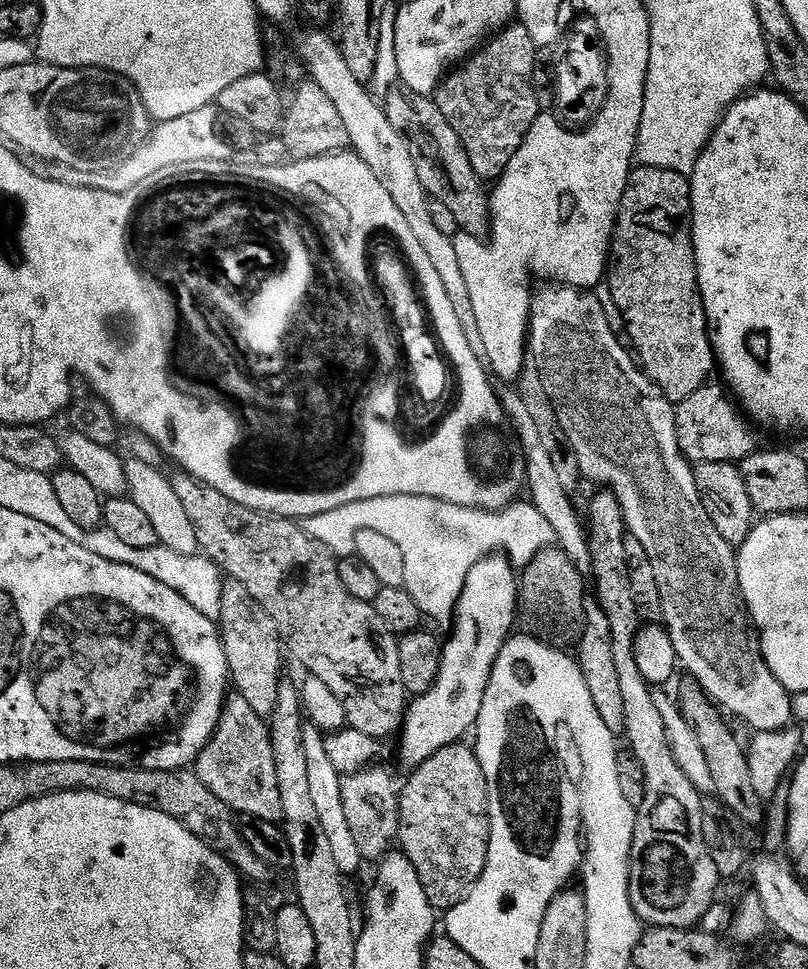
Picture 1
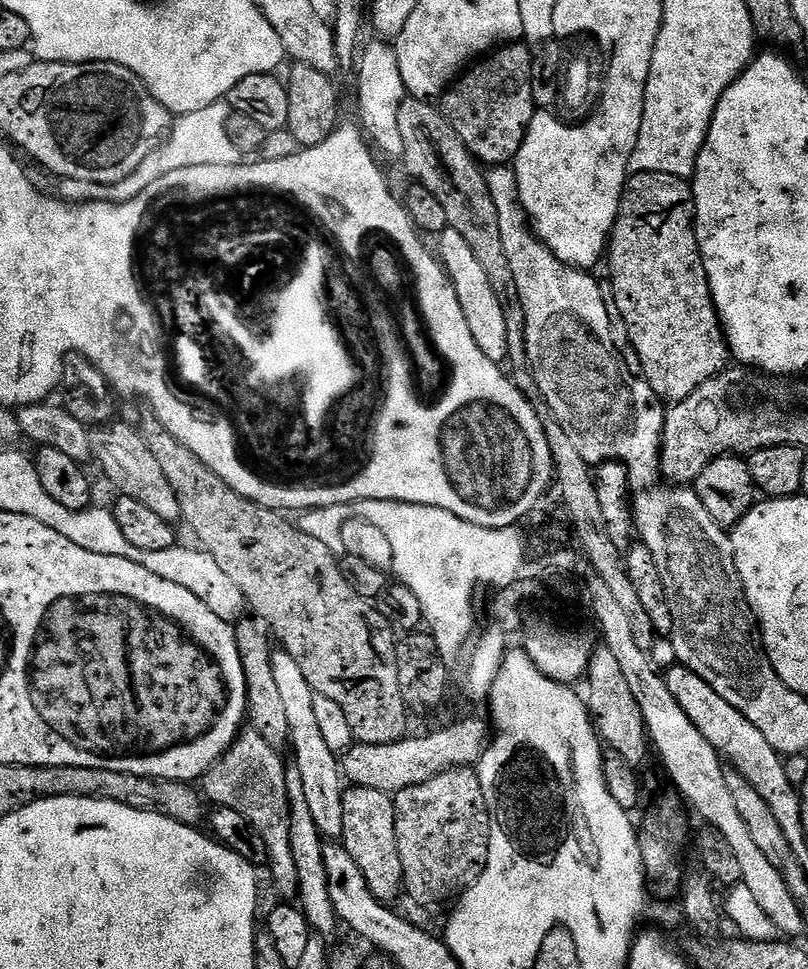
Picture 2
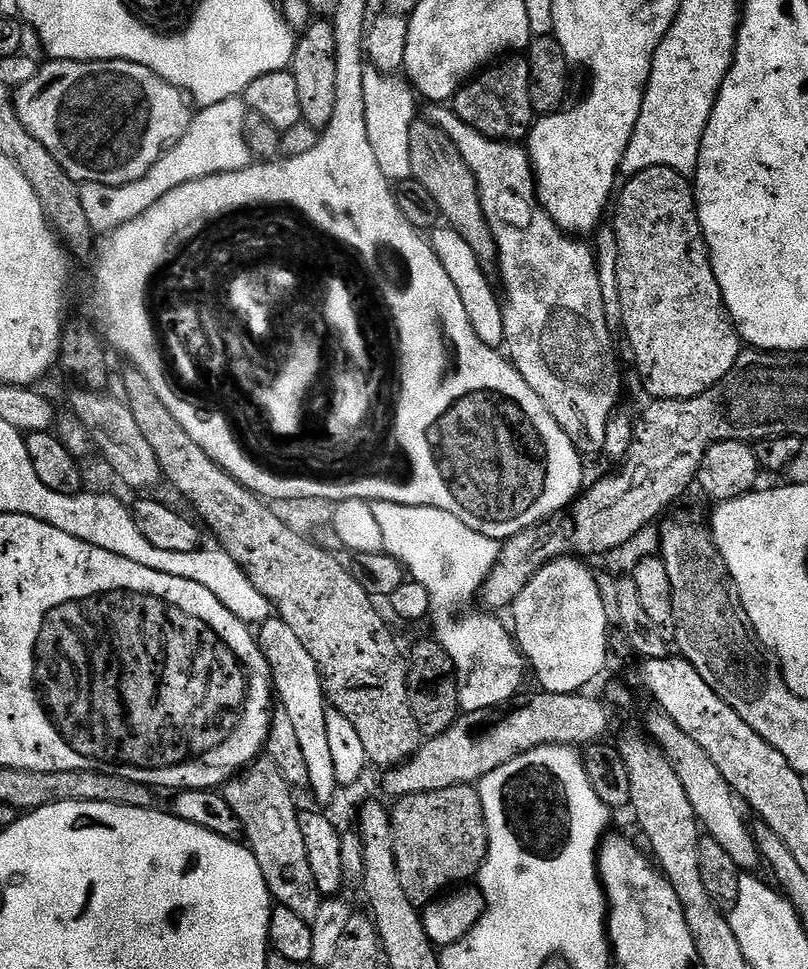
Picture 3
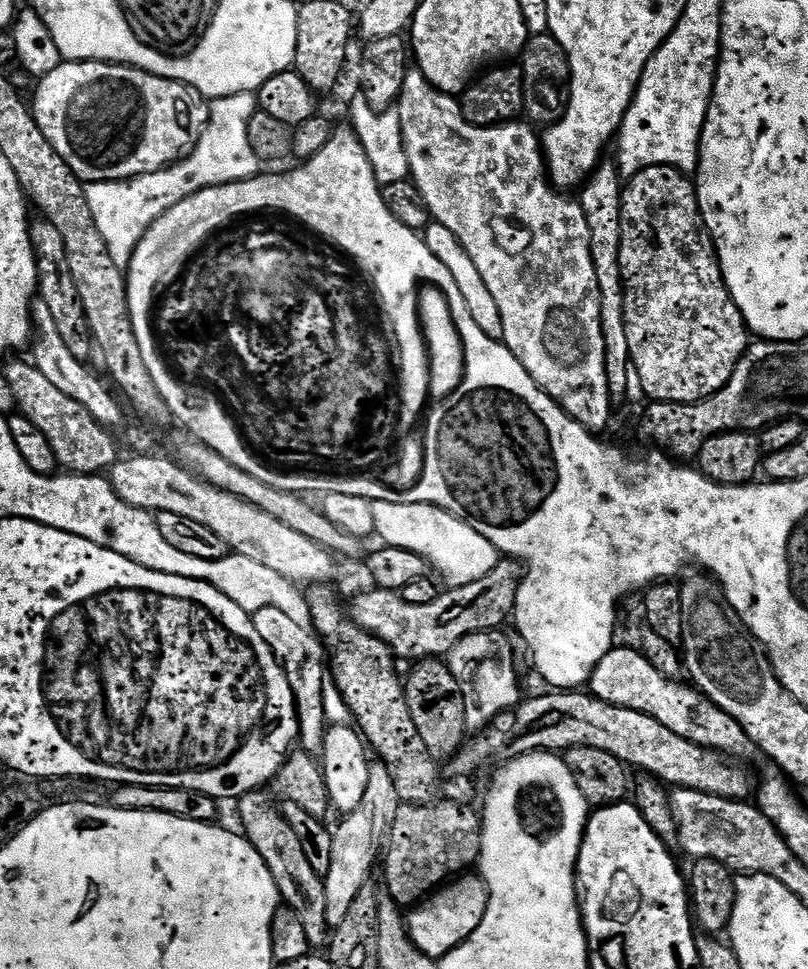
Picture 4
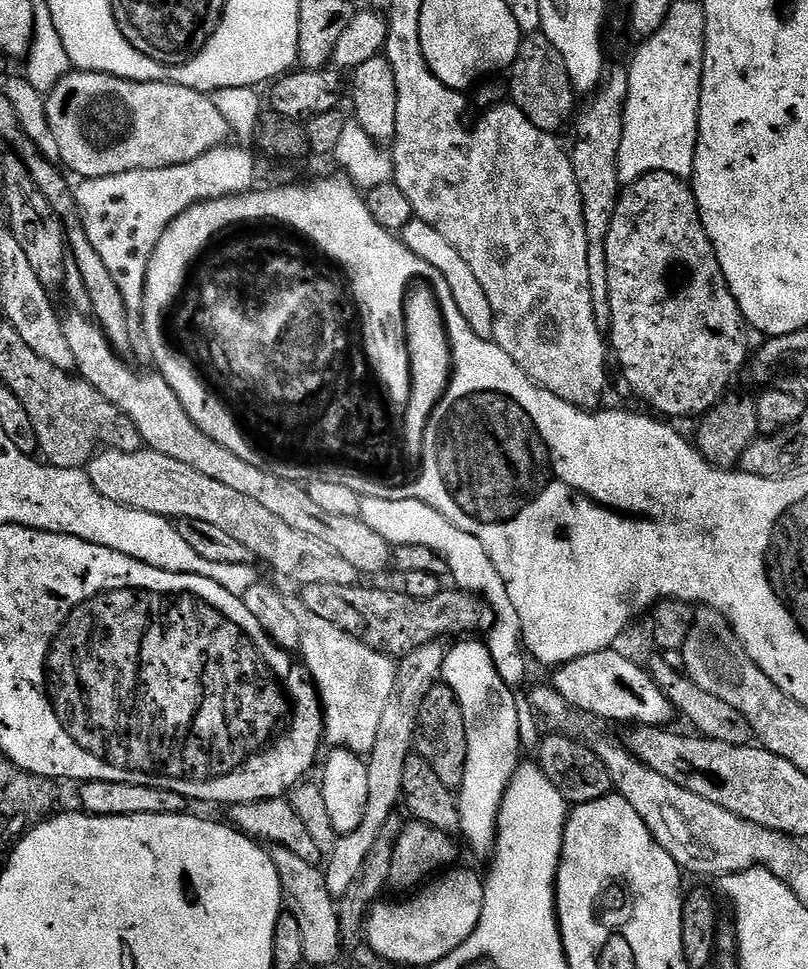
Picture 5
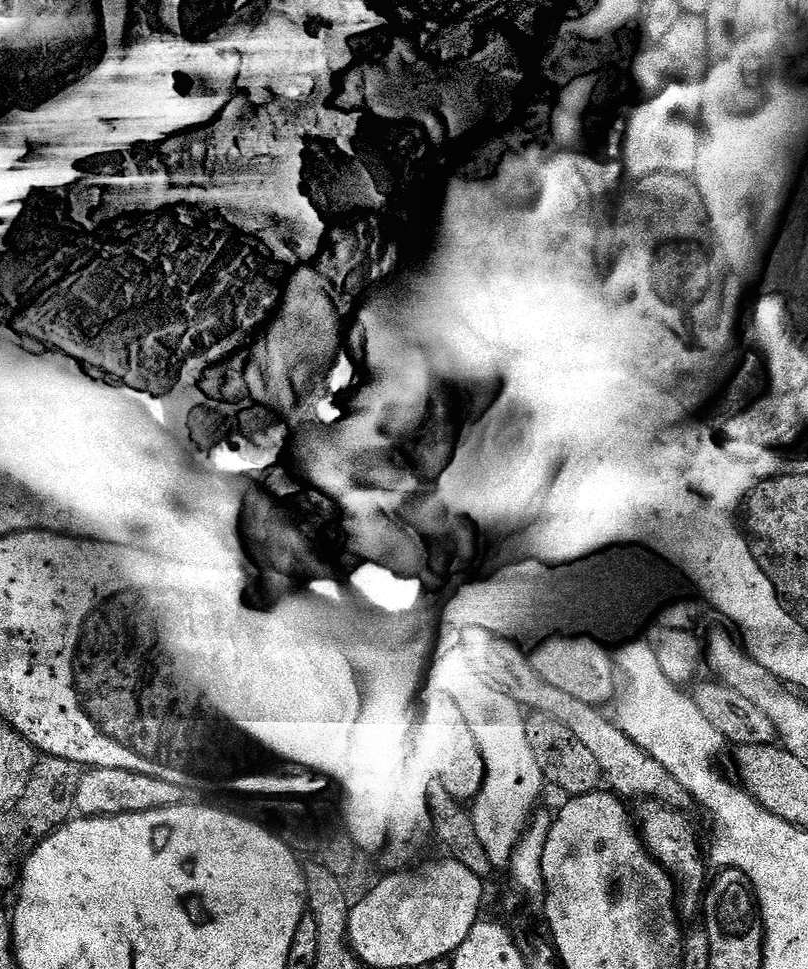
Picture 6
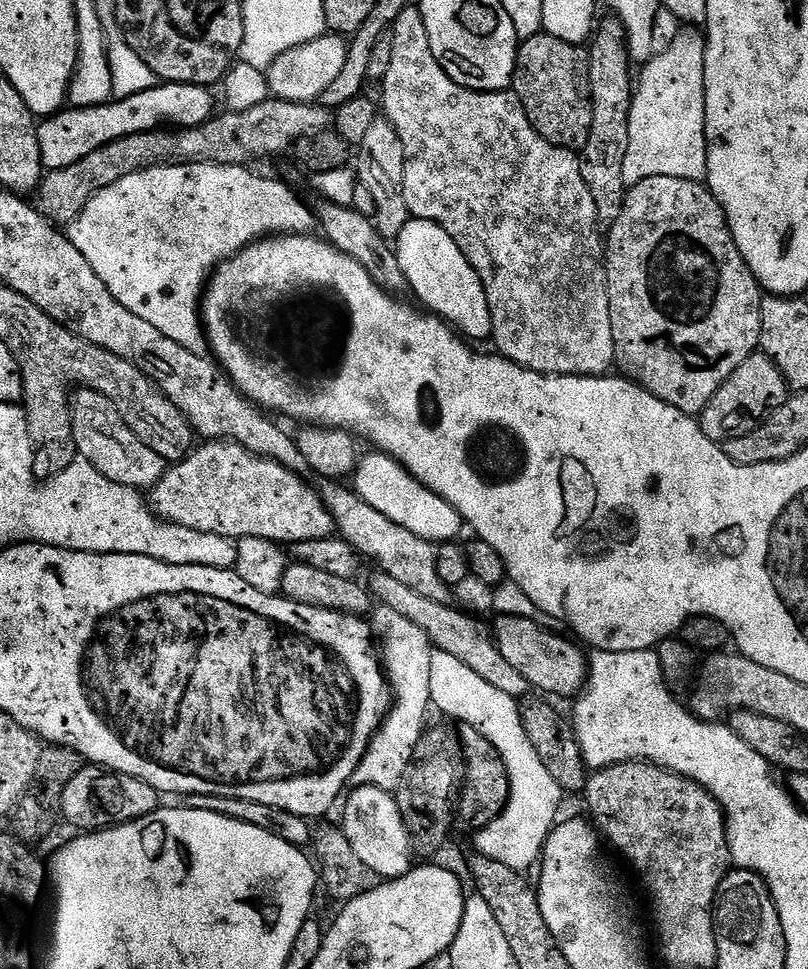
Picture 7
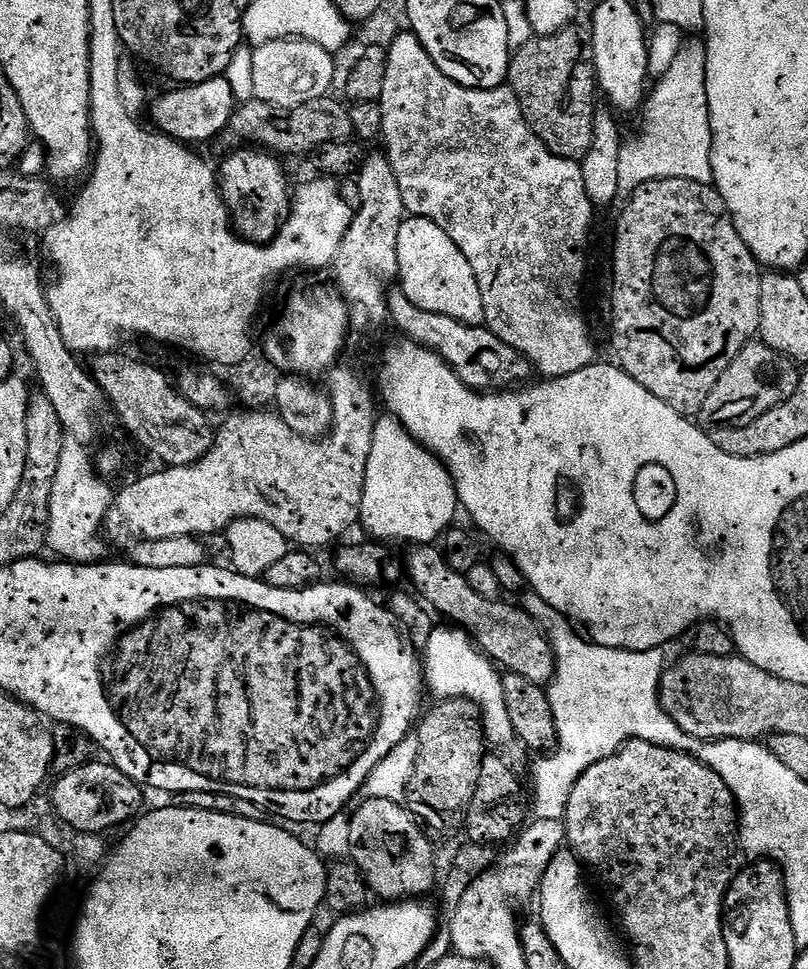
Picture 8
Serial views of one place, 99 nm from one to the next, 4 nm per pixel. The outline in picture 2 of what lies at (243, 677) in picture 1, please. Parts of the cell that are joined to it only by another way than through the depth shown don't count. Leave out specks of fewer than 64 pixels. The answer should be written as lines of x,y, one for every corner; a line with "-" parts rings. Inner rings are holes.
241,619
235,625
238,650
242,654
242,666
248,672
248,715
246,720
251,728
258,730
258,734
262,734
262,738
266,738
266,743
272,749
283,753
290,744
290,718
286,715
286,709
274,678
274,666
272,665
274,640
263,620
248,619

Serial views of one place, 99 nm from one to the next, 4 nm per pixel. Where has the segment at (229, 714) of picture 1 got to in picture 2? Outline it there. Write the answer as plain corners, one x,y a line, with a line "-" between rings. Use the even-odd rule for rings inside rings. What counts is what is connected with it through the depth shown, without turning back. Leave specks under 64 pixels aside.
250,726
245,727
237,734
235,742
226,750
226,754
222,754
222,758
218,758
218,762
206,775
202,778
202,792
205,797
216,806
230,806
230,810
238,810
238,814
242,814
242,818
246,818
246,822
250,822
250,826
258,835
266,842
266,854
268,855
268,863
266,871
272,875
272,884
281,892
281,897
292,898
299,893
298,886
298,866
294,866
294,854
290,850
290,806
288,805
288,791
286,790
286,761
281,753
276,752
266,743
266,738
262,738
262,734
258,734
258,730
254,730

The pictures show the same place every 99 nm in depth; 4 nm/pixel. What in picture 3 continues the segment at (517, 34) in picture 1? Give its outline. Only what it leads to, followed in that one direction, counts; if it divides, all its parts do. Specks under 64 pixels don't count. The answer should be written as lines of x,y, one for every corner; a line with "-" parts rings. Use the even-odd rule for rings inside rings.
524,58
508,59
500,62
505,64
497,63
469,80
456,93
450,107
458,114
458,118
462,118
462,122
466,122
486,138
524,142
527,141
528,133
532,131
534,123
530,102
530,66

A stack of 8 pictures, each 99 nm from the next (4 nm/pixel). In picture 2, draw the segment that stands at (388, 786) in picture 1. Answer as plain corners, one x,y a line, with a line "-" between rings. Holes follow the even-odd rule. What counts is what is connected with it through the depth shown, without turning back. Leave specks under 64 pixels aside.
349,787
342,798
342,834
340,840
344,849
358,862
366,886
374,898
393,902
401,898
404,887
402,861
398,856
398,841
395,833
395,802
382,790

